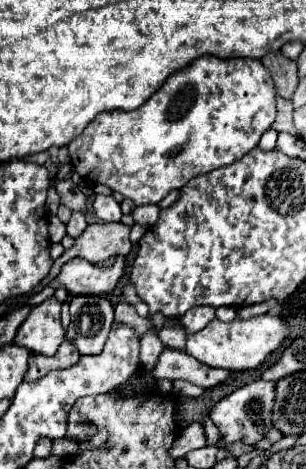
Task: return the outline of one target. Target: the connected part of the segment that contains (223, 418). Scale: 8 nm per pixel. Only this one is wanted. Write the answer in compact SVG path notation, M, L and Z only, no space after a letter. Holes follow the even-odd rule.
M255 380L239 390L231 392L223 400L219 400L211 412L209 418L215 426L219 426L221 446L229 446L233 442L245 442L249 446L255 446L259 440L265 438L265 434L273 428L273 406L275 406L275 382L265 382L265 380ZM227 438L227 440L225 440Z

